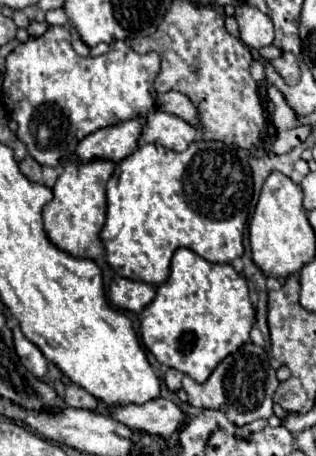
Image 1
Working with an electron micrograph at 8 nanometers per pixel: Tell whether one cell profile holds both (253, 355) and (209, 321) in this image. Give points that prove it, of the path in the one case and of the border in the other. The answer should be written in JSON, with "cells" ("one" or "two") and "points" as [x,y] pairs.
{"cells":"two","points":[[185,376],[189,375],[194,381],[204,383],[220,361],[223,361],[230,353],[237,351],[249,340]]}

